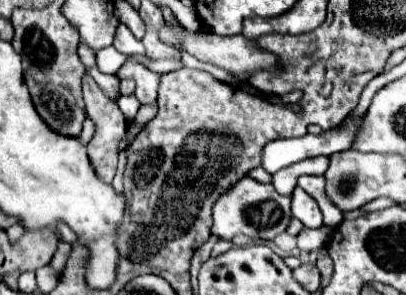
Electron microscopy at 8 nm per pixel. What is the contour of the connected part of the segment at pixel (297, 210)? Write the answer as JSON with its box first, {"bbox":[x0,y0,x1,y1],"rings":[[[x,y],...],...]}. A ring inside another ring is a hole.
{"bbox":[292,187,322,229],"rings":[[[296,187],[292,193],[292,215],[310,229],[322,227],[322,213],[318,203],[300,187]]]}

